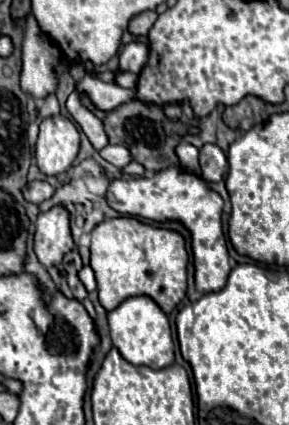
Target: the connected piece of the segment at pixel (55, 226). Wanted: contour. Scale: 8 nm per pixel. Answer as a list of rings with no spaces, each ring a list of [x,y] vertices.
[[[53,206],[47,212],[41,212],[35,222],[33,250],[39,262],[47,268],[61,266],[61,260],[67,252],[75,250],[71,228],[69,228],[69,212],[63,206]]]

